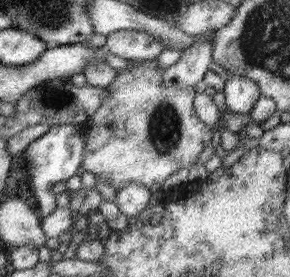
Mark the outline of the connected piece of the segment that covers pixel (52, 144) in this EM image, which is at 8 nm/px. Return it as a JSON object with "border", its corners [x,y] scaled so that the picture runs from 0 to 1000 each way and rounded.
{"border":[[[183,451],[152,491],[110,509],[72,552],[83,588],[69,588],[69,599],[76,614],[97,617],[110,700],[131,722],[131,751],[138,751],[145,780],[159,780],[193,755],[200,682],[234,643],[248,643],[269,621],[293,538],[290,495],[272,455]]]}

